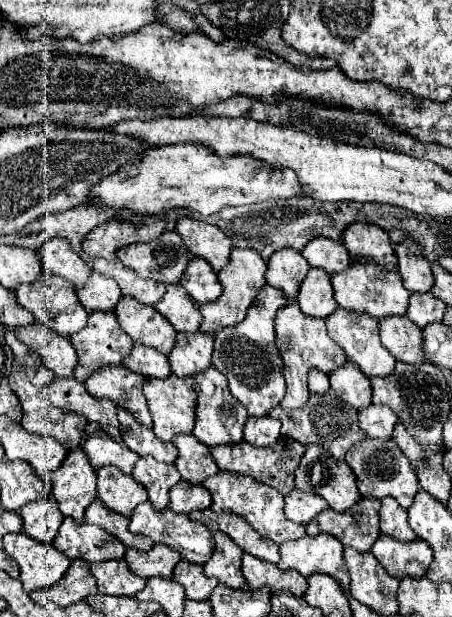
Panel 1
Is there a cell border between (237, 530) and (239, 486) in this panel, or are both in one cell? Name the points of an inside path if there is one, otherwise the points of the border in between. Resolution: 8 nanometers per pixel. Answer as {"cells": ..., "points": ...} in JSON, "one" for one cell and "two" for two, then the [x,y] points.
{"cells":"two","points":[[211,508],[217,513],[232,513],[234,516],[242,517],[242,520],[247,521],[261,537],[271,540],[279,546]]}

